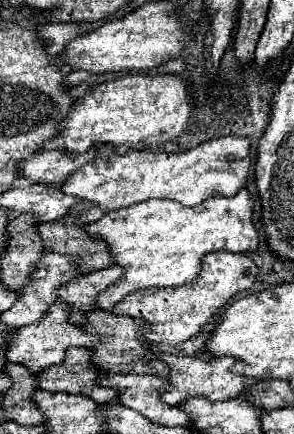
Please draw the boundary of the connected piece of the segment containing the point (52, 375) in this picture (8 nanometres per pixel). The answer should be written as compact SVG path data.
M69 347L65 359L59 365L51 365L39 373L39 389L49 393L75 393L87 395L95 403L105 403L116 398L117 389L99 387L97 385L99 373L91 367L91 353L89 349Z

